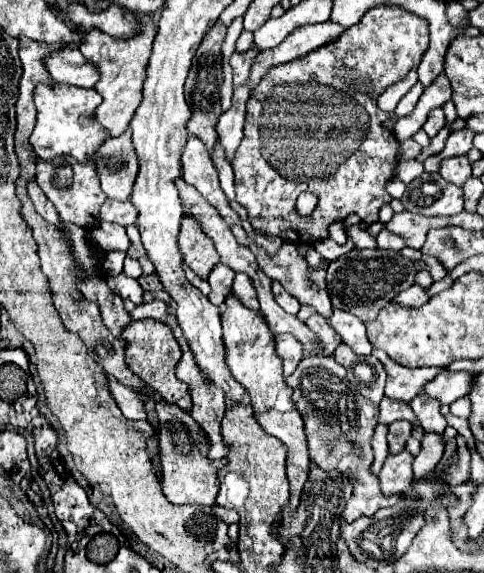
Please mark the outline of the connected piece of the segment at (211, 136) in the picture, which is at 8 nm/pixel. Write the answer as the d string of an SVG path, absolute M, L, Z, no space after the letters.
M215 22L215 26L205 34L201 46L197 48L191 72L189 72L187 82L185 82L185 100L187 100L189 108L191 108L191 118L187 122L187 130L189 130L189 134L197 136L207 146L209 152L213 150L213 146L217 142L215 124L217 124L217 118L221 114L221 104L219 104L219 92L221 92L221 84L223 84L221 44L225 40L225 34L227 34L227 26Z

